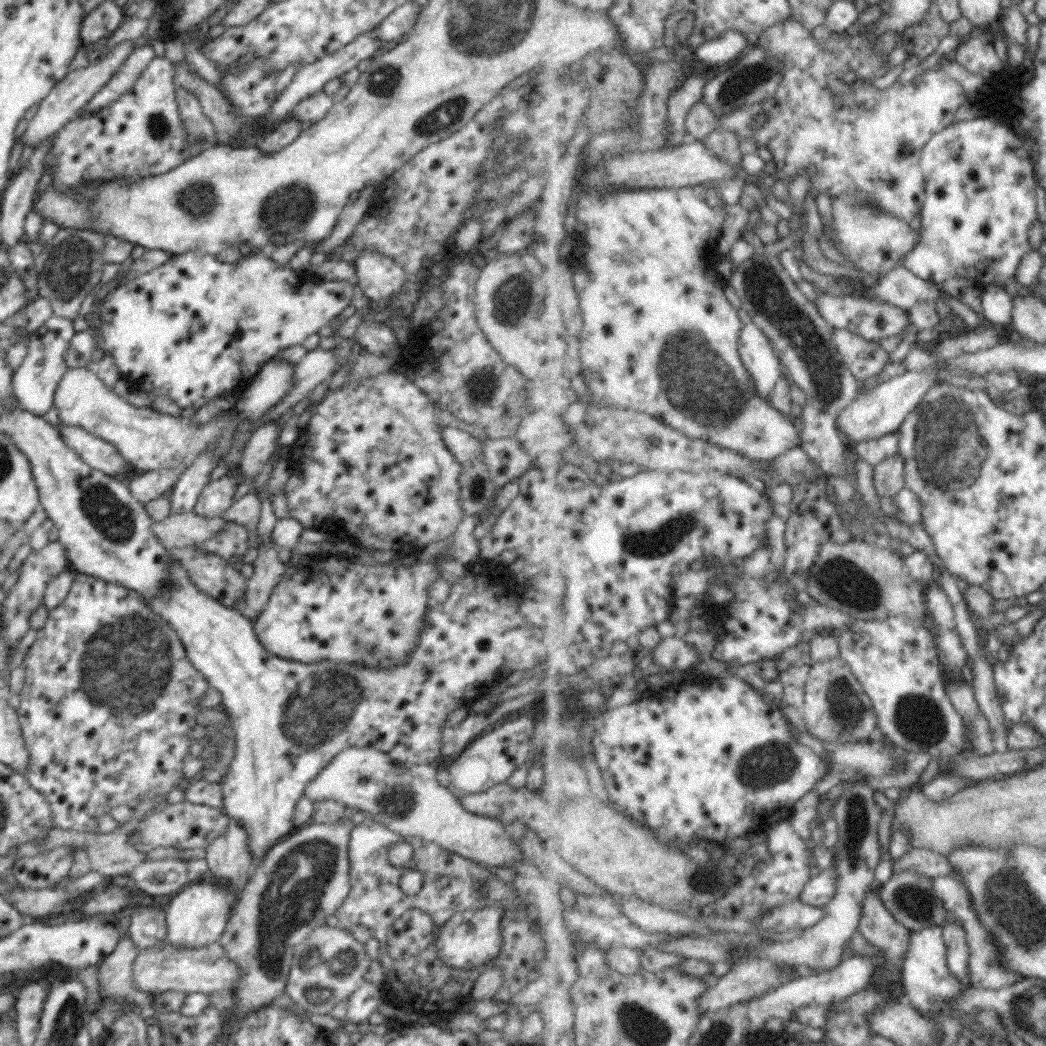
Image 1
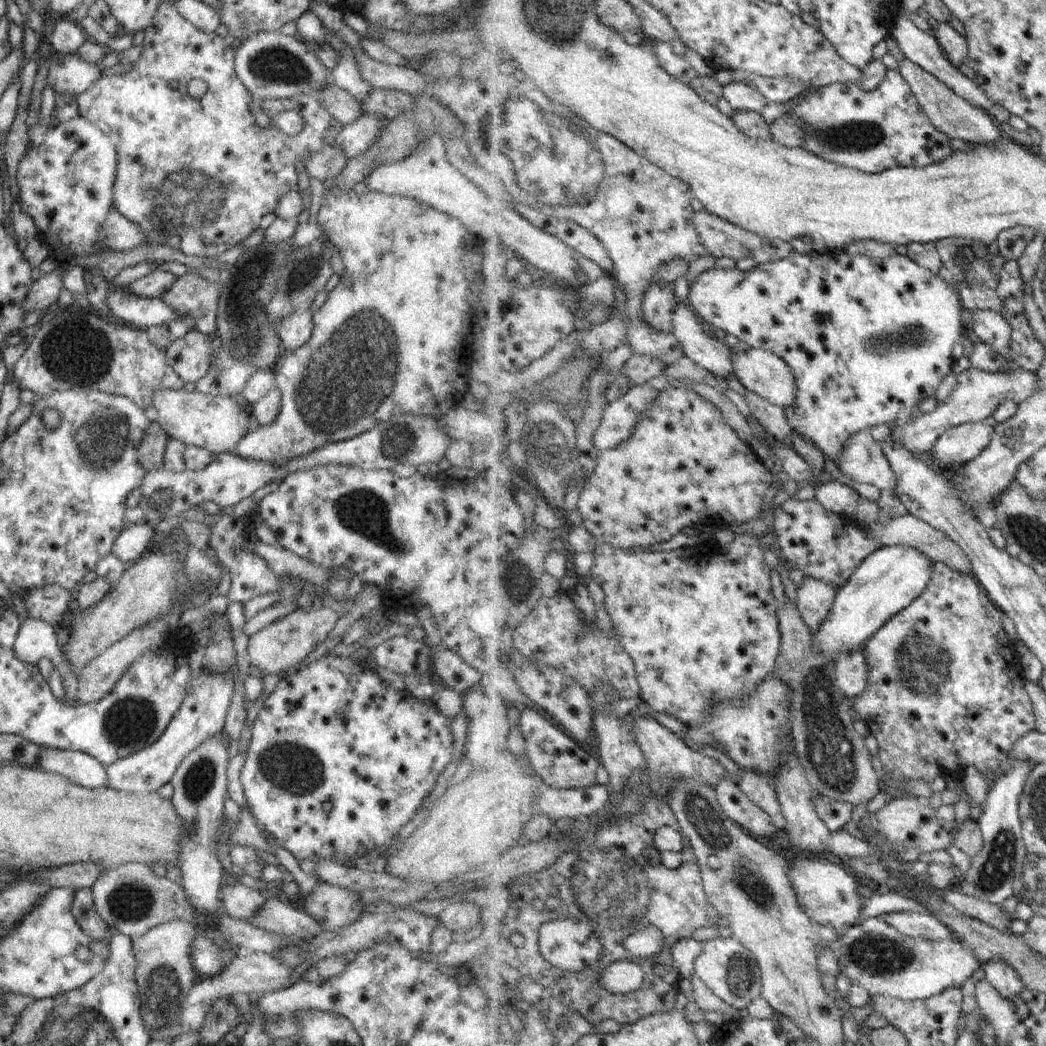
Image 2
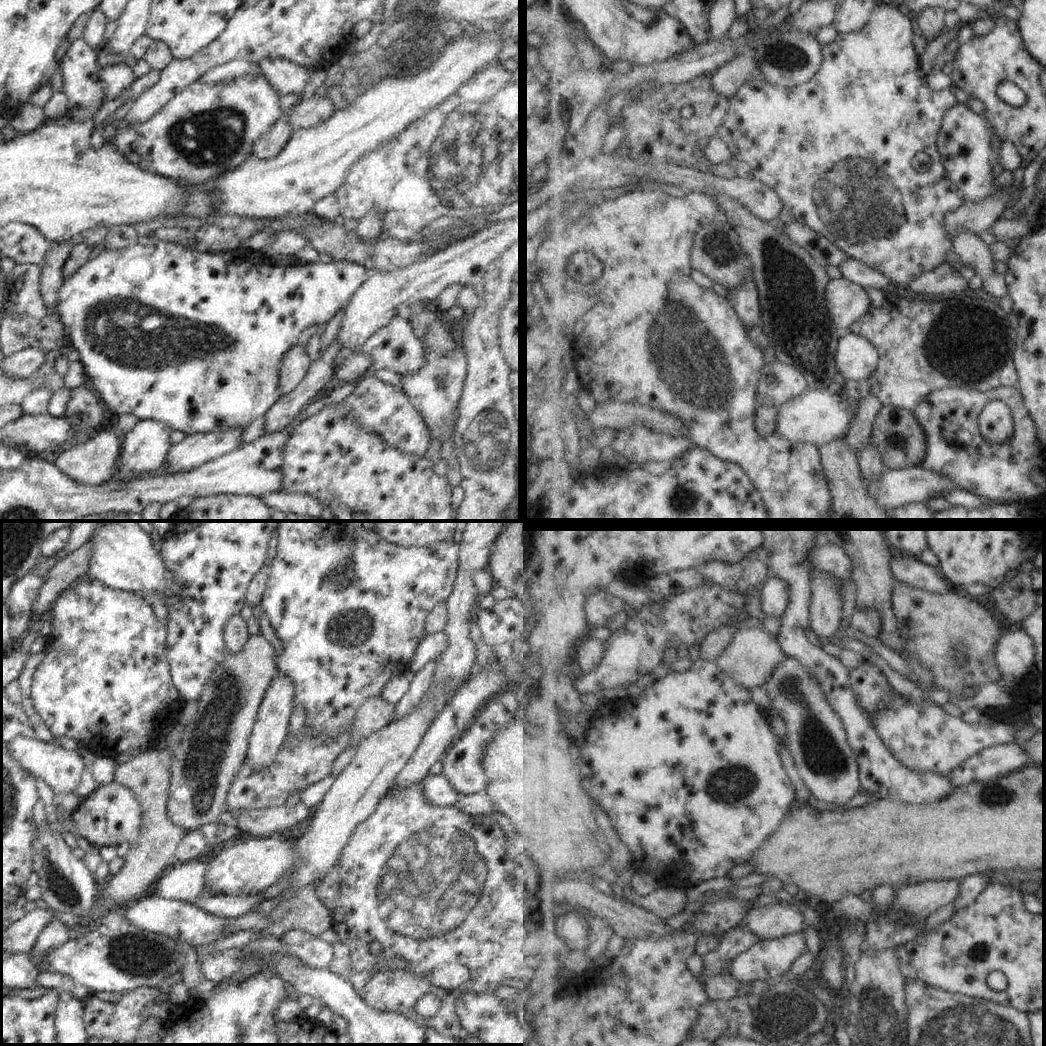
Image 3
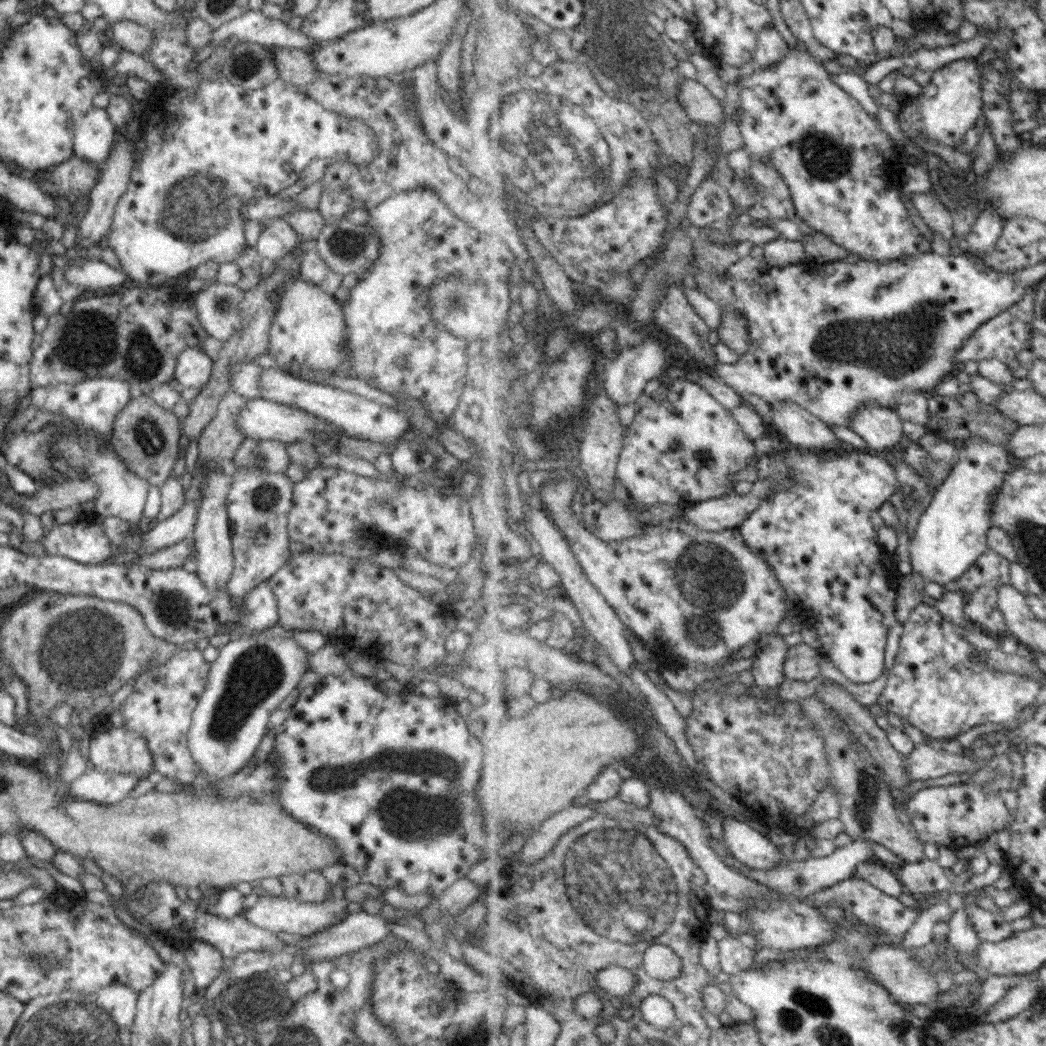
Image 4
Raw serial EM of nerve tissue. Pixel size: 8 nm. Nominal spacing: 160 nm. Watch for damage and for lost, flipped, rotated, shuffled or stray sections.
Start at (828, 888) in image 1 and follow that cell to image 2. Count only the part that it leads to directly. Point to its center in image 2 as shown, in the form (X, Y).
(238, 902)

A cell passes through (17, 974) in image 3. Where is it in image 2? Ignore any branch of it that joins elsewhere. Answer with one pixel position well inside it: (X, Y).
(1045, 937)

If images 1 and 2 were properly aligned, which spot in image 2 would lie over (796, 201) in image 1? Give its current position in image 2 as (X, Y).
(249, 201)

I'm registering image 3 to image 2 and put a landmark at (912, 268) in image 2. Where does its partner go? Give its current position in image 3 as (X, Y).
(128, 264)

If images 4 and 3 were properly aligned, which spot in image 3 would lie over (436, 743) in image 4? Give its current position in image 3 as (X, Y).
(605, 751)

